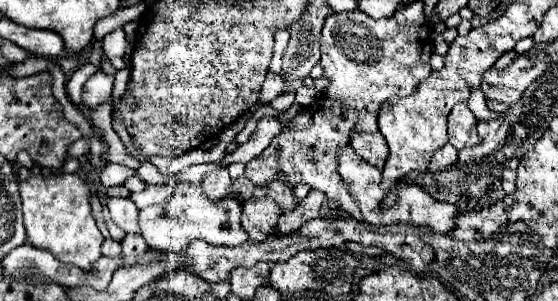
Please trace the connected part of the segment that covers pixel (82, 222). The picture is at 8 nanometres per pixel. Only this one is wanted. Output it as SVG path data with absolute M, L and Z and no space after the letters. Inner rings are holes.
M20 168L18 192L24 210L26 242L34 248L48 250L64 264L74 264L90 272L92 264L102 256L100 246L104 242L104 236L100 234L90 212L90 186L78 174L52 174L46 178Z

